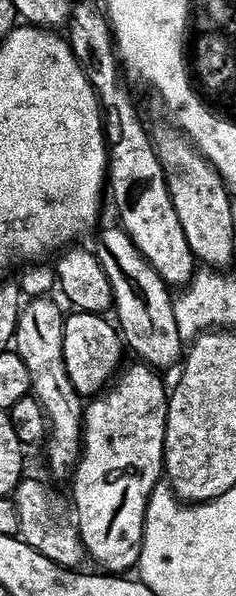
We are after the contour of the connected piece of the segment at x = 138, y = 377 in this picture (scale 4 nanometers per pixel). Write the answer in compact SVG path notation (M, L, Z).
M132 362L129 368L128 365L121 367L114 377L114 383L105 388L103 392L91 397L82 408L82 447L80 458L76 461L75 469L70 476L70 481L72 480L72 500L70 496L70 504L74 509L76 528L80 532L80 540L84 543L85 553L89 557L93 556L104 567L101 569L108 574L124 574L129 571L127 568L135 569L139 565L140 555L142 554L142 534L144 533L146 506L148 505L150 494L162 480L164 470L164 435L166 434L166 414L168 413L168 397L170 392L166 384L164 388L164 380L160 376L163 375L157 369L150 368L148 365L139 362Z

